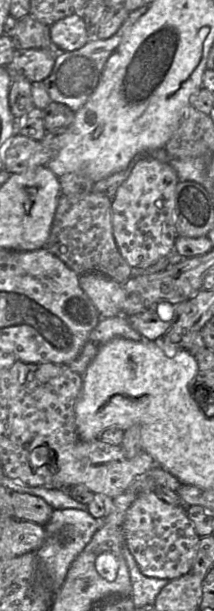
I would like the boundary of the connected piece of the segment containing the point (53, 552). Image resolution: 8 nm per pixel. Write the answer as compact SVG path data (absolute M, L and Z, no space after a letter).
M64 509L54 510L49 522L43 526L45 541L35 553L42 564L43 574L49 576L53 582L55 595L63 585L70 565L90 542L101 524L102 519L95 519L87 511Z

